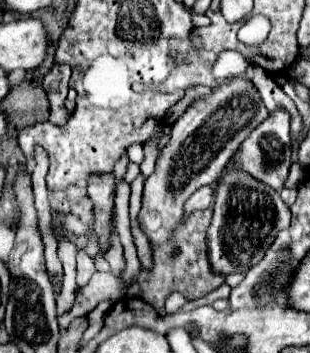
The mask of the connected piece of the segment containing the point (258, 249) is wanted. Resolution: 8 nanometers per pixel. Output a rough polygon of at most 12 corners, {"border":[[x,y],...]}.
{"border":[[237,166],[215,184],[207,254],[245,272],[289,226],[279,192]]}

